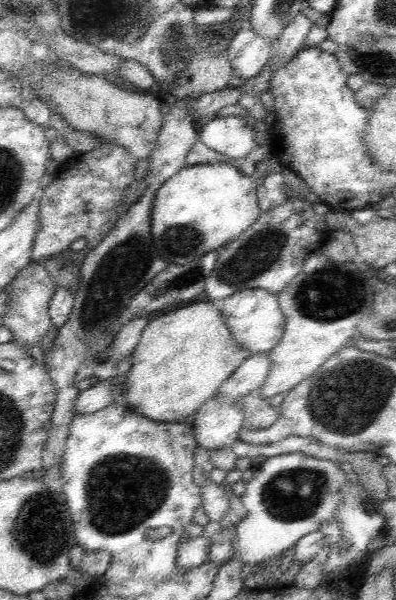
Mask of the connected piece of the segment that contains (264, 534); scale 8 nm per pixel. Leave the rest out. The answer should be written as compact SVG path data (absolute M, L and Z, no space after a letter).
M299 452L268 457L253 468L252 478L245 483L245 491L240 495L246 509L246 516L236 525L235 556L243 564L256 566L267 559L279 560L279 557L291 549L303 535L319 530L321 523L335 520L335 511L343 501L341 491L347 485L347 479L338 463L333 460L319 459Z

